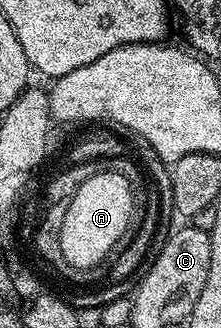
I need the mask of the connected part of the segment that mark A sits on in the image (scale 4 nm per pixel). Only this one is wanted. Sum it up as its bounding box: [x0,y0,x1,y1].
[60,172,136,271]

